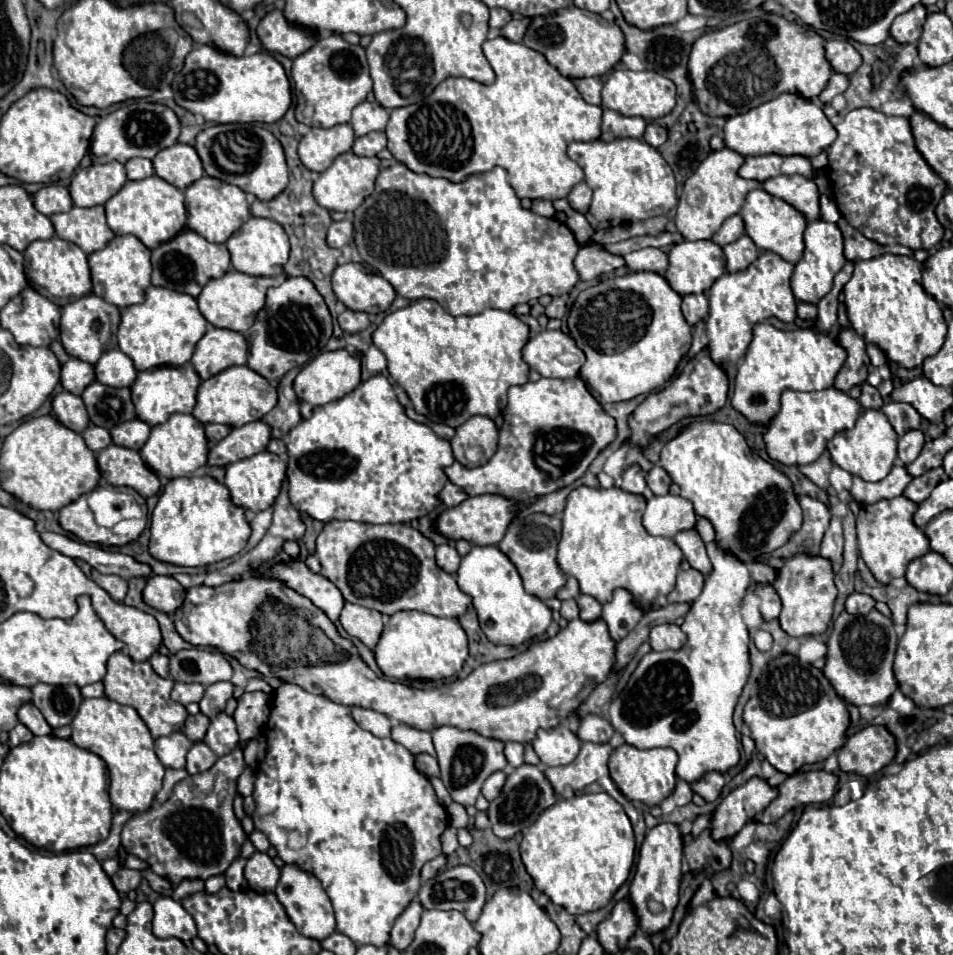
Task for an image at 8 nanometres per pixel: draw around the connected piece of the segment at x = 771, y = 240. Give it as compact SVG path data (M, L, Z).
M757 188L747 194L745 204L741 208L741 216L745 220L745 232L761 250L771 250L791 264L801 258L801 252L805 250L803 232L807 228L807 218L797 208L793 208L781 198L767 194L763 188Z

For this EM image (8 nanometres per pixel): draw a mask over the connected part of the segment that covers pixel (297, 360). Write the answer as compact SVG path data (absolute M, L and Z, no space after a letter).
M289 276L281 286L267 290L267 304L257 314L255 324L247 330L247 366L263 378L277 382L291 368L303 366L321 354L331 334L333 320L325 298L317 292L315 284L305 276Z

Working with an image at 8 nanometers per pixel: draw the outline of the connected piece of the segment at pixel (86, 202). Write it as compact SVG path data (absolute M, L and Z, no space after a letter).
M119 162L93 164L75 174L69 192L75 206L89 208L89 206L105 204L111 196L115 196L121 190L125 182L127 182L127 174L123 164Z

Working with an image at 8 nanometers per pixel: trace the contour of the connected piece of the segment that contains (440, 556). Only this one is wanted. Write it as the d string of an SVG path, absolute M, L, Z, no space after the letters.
M441 544L441 546L437 546L437 564L439 564L445 572L455 574L457 568L459 568L459 564L461 564L461 556L459 556L459 552L457 552L453 546Z

